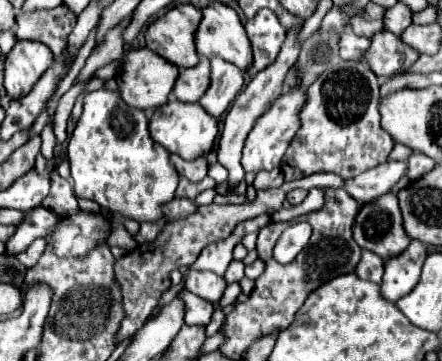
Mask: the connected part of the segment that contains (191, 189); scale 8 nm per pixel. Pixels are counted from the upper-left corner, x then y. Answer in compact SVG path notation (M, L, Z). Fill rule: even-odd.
M180 178L180 186L176 190L176 196L178 198L190 198L190 200L194 200L204 190L204 186L214 186L214 182L210 178L204 180L204 182L190 182L188 178Z

